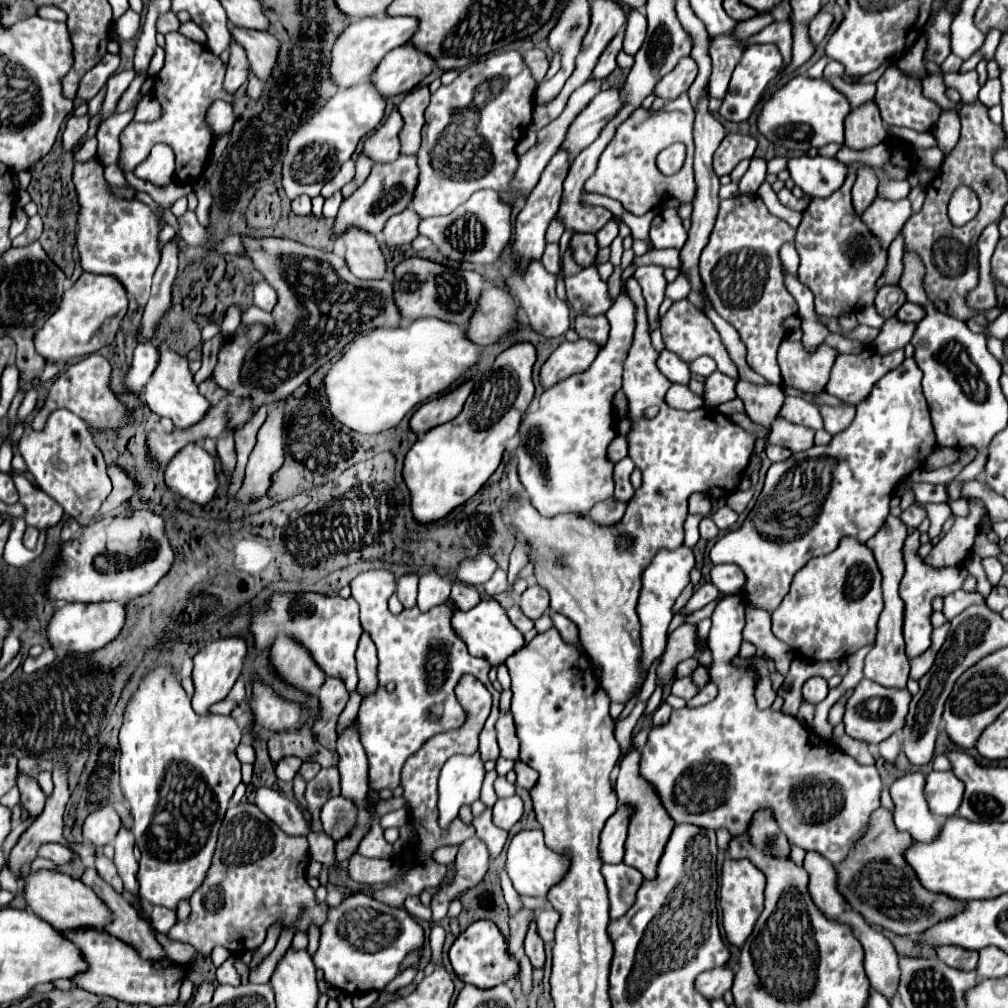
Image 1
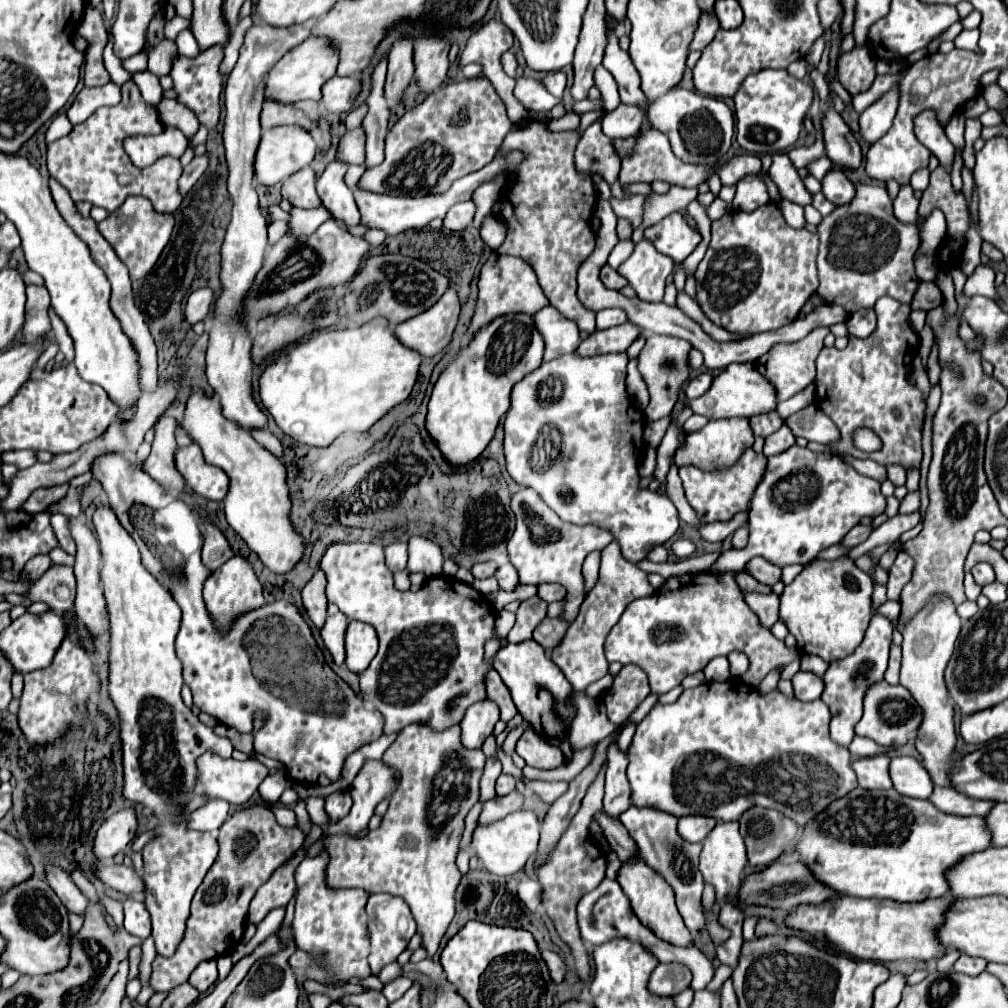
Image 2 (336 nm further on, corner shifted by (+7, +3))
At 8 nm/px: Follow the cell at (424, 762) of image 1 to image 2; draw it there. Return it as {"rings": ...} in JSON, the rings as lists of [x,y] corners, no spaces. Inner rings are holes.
{"rings":[[[414,723],[402,729],[400,737],[390,745],[382,761],[402,773],[400,785],[392,795],[390,807],[378,831],[368,831],[364,837],[330,835],[326,841],[330,853],[330,865],[326,871],[328,885],[332,889],[362,887],[370,893],[390,893],[402,897],[414,915],[416,933],[422,937],[420,947],[426,949],[426,959],[432,959],[454,917],[454,893],[462,877],[454,861],[464,833],[464,817],[480,799],[480,777],[486,757],[482,749],[464,749],[464,745],[460,745],[460,725],[452,725],[436,733],[426,725]]]}

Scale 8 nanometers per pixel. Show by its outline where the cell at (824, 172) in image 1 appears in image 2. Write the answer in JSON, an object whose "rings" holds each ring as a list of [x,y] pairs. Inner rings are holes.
{"rings":[[[832,169],[822,179],[822,193],[828,201],[840,207],[840,205],[848,205],[854,199],[856,185],[844,173],[840,173],[840,169]]]}

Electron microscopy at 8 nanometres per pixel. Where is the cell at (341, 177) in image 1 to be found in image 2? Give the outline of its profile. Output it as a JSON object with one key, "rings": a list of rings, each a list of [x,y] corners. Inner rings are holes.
{"rings":[[[362,127],[350,129],[342,135],[336,157],[340,161],[346,161],[348,165],[362,165],[364,163],[364,143],[366,143],[364,129]]]}

